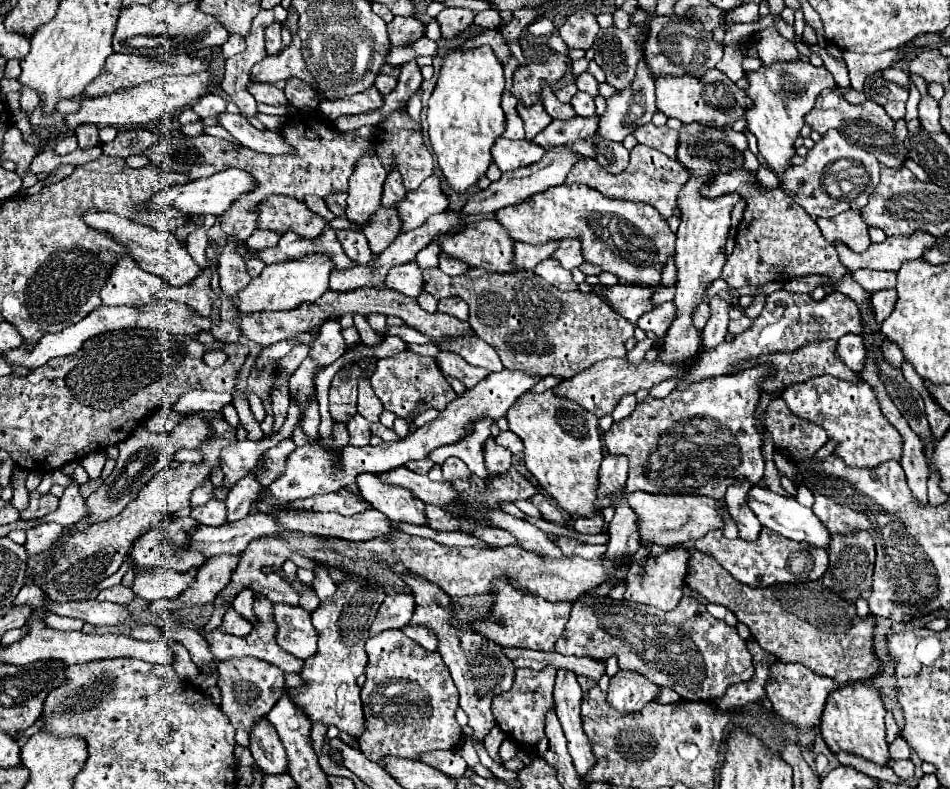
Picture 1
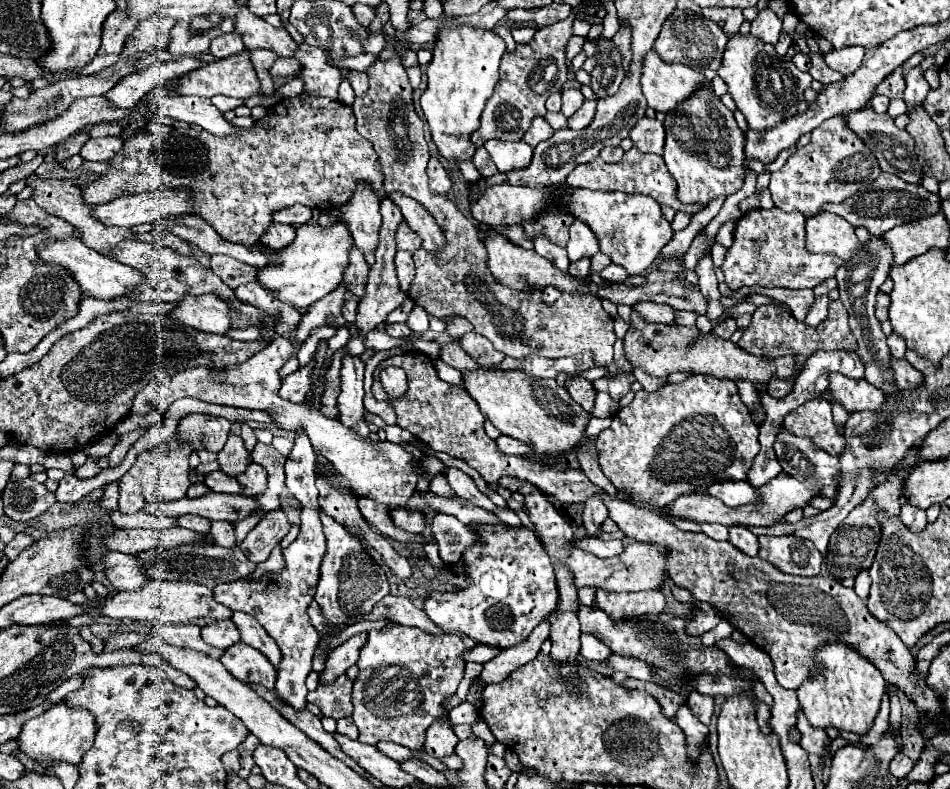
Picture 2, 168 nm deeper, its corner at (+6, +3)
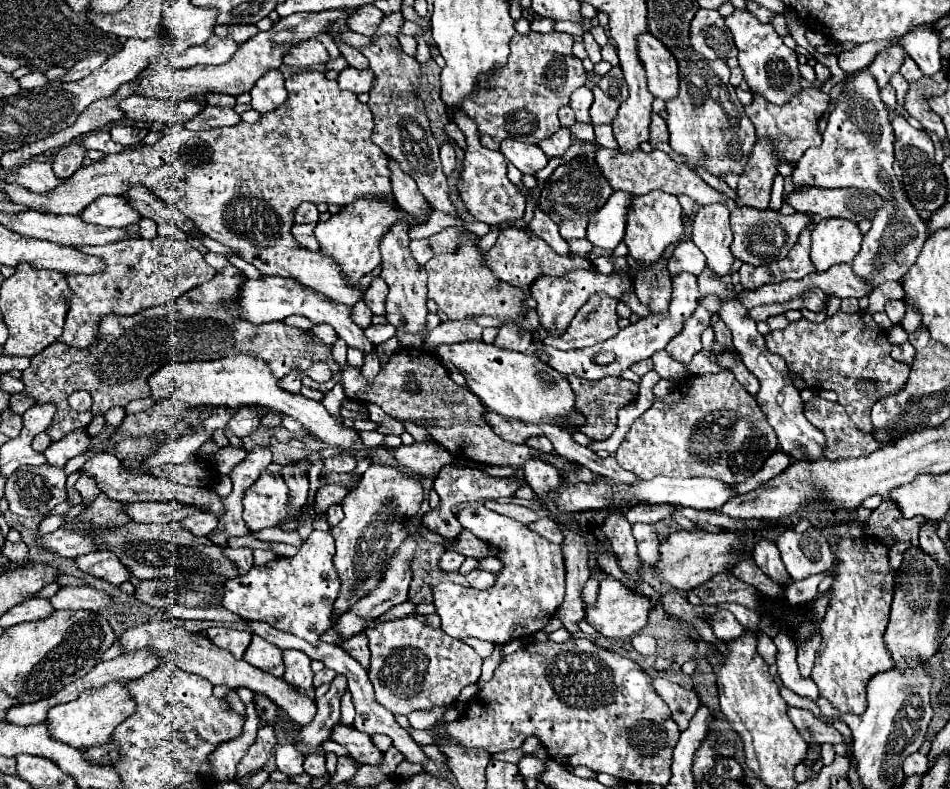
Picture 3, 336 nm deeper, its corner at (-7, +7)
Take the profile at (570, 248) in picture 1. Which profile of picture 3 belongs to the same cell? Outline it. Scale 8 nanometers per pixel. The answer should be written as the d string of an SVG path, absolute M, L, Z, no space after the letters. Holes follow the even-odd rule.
M615 191L609 201L589 219L587 239L603 249L615 249L625 235L625 221L631 207L631 193Z

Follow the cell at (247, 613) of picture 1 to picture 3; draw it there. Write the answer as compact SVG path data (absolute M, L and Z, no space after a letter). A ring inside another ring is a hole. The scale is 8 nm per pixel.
M283 651L285 661L285 675L283 679L293 685L295 689L311 689L313 687L313 671L309 667L309 657L301 651Z

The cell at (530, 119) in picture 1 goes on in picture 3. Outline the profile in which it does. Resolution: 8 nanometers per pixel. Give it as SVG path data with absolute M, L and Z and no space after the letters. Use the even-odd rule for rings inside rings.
M559 129L549 141L541 141L541 151L553 159L553 157L563 157L565 151L573 145L573 139L571 139L571 131L569 129Z

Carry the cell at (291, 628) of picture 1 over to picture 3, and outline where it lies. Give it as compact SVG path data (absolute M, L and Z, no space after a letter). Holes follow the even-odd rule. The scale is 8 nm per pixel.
M313 531L295 557L275 557L267 565L251 567L243 577L229 579L223 607L247 621L265 621L279 631L293 633L313 643L331 623L329 615L339 595L341 579L333 565L335 545L329 531Z

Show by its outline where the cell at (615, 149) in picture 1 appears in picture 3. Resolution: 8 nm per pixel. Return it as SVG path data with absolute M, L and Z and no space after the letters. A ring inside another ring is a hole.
M595 125L595 143L601 145L601 147L607 147L607 149L617 149L617 141L613 137L613 131L611 131L611 125Z

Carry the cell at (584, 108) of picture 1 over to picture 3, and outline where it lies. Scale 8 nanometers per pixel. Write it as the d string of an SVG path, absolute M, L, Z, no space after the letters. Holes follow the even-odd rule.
M581 87L581 89L573 91L573 97L571 97L569 107L575 111L577 121L581 121L581 123L591 123L591 117L589 117L589 107L591 107L591 103L593 103L593 93L591 93L591 89Z

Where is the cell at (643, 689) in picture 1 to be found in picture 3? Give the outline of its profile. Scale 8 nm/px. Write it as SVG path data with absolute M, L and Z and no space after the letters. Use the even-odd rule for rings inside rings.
M657 677L653 681L653 687L655 687L657 695L669 705L669 709L673 713L673 721L679 725L681 731L685 731L689 727L689 721L693 719L695 711L701 705L697 693L691 689L683 689L667 679L661 679L661 677Z

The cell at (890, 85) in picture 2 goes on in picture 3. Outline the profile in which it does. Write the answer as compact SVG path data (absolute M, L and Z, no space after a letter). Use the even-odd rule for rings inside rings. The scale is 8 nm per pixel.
M905 57L903 65L901 65L901 75L903 75L909 83L913 83L913 81L917 81L917 79L921 79L921 77L923 77L921 69L915 65L915 61L913 61L911 57Z

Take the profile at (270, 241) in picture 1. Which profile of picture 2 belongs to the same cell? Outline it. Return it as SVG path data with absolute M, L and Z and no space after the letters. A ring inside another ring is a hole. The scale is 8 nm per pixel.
M272 223L272 225L268 227L268 231L260 237L260 241L276 251L276 249L282 249L284 245L288 245L294 235L296 235L296 231L294 231L292 225L278 225L278 223Z

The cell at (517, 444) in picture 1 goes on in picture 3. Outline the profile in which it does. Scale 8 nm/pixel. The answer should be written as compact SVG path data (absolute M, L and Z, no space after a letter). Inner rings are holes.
M531 437L527 441L527 445L537 449L537 451L543 451L543 453L553 453L553 445L551 445L551 441L547 437Z

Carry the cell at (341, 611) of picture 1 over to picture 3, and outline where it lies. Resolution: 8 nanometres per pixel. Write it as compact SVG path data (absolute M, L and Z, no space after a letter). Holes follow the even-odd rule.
M373 463L363 473L357 489L345 495L345 499L341 501L345 519L335 527L337 533L333 533L337 547L333 563L341 577L340 592L333 606L339 615L347 612L357 603L357 599L369 593L369 589L373 589L377 581L381 581L389 557L393 557L397 545L405 541L407 523L419 513L423 499L423 485L417 477L397 467L379 463Z

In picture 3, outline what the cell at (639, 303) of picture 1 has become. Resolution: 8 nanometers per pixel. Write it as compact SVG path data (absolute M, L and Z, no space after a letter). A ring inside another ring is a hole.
M699 307L693 317L689 317L689 321L685 321L685 329L681 331L681 335L673 337L667 346L665 351L679 363L683 365L689 365L693 355L701 351L701 333L705 327L711 325L711 317L713 313L709 313L707 309Z

